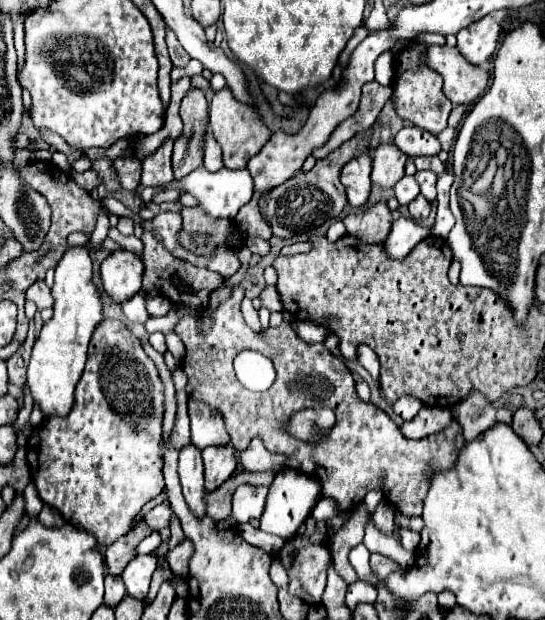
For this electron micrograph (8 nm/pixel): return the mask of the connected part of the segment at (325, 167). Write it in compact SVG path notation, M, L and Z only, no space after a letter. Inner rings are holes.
M379 119L369 129L359 131L355 137L351 137L349 141L345 141L339 149L331 151L325 159L319 159L311 171L307 171L307 173L305 171L299 171L297 175L293 175L285 183L277 185L271 193L265 193L259 199L259 211L261 211L263 219L269 223L269 227L273 231L277 229L277 237L289 239L289 237L307 233L313 227L319 227L319 225L323 225L329 219L337 219L339 217L339 213L347 205L345 189L339 183L341 169L353 157L359 157L361 153L369 153L371 151L369 149L369 143L371 143L373 129L375 127L379 127Z

